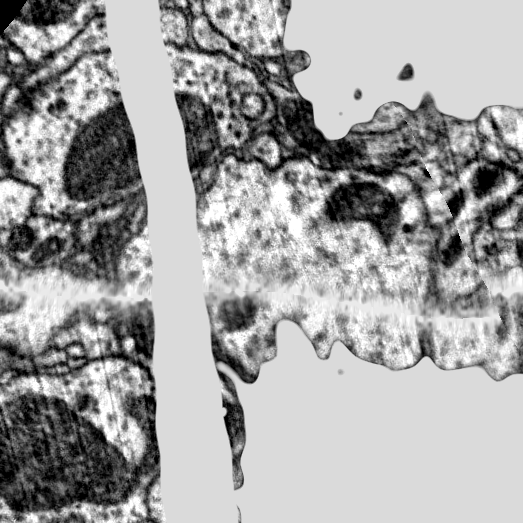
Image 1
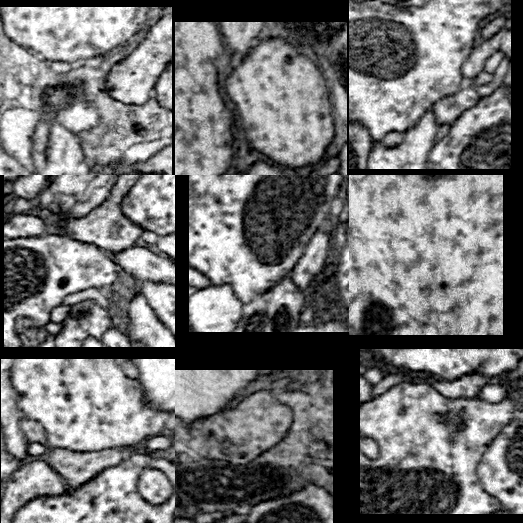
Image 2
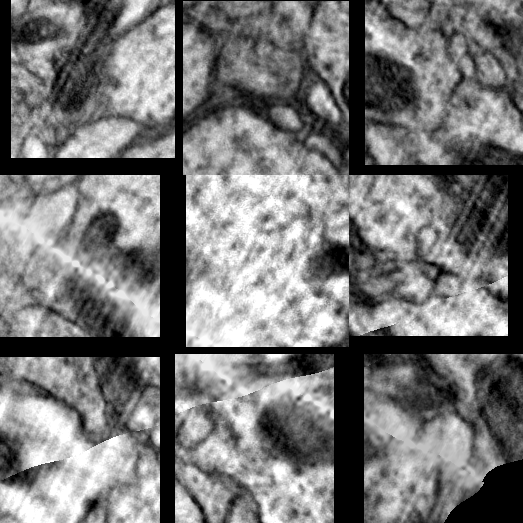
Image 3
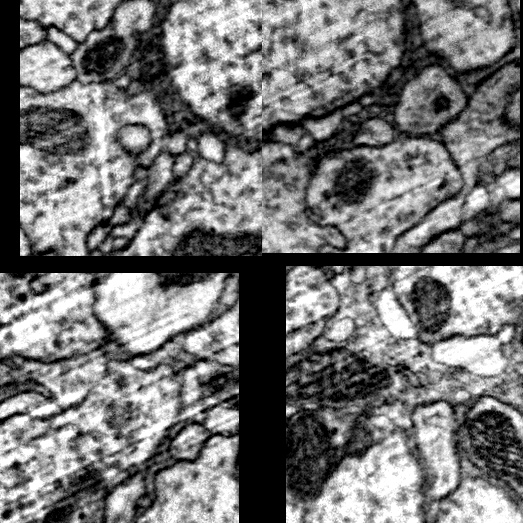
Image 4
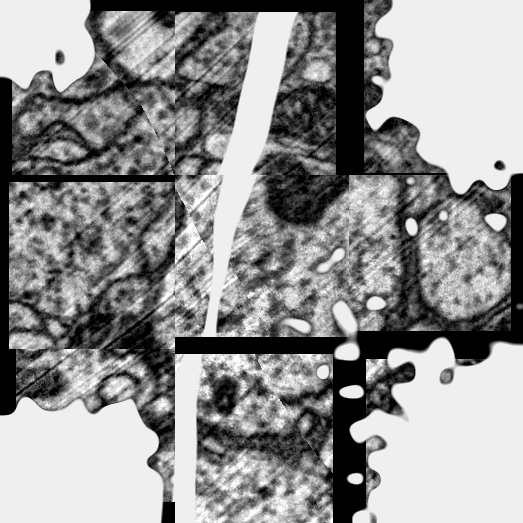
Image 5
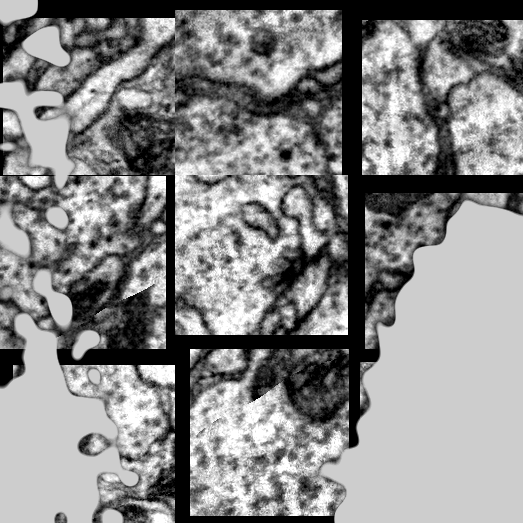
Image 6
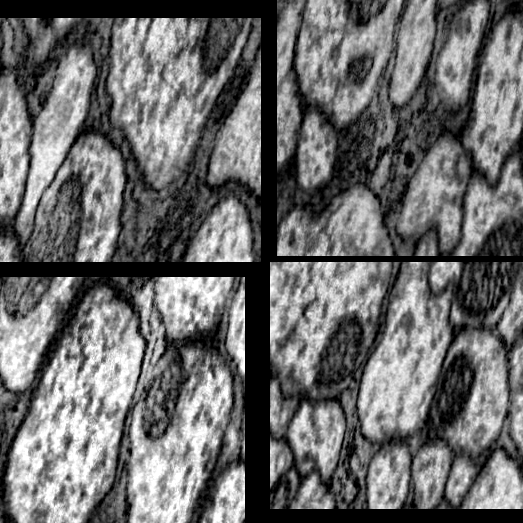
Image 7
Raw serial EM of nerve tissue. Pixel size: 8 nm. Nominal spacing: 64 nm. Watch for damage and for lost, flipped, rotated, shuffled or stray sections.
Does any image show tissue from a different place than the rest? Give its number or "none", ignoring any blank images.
7

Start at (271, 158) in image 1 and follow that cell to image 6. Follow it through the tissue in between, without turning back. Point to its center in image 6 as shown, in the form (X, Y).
(231, 358)

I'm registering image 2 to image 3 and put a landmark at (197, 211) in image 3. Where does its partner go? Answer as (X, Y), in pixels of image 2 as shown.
(479, 224)

